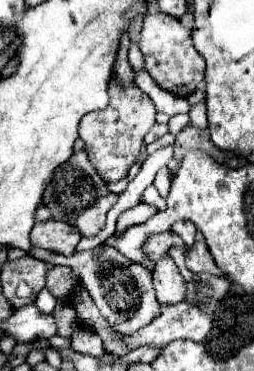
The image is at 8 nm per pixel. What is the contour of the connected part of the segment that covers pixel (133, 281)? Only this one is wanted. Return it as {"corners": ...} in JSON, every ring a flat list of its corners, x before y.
{"corners":[[101,243,95,249,79,251,79,253,73,253,68,257,32,247,28,255,55,266,71,267,73,273,77,275,77,279,85,285,85,289,93,297,101,315,119,333,131,335,137,329,145,327,153,317,159,315,159,303,155,299,155,291,153,291,153,283,151,283,151,271,147,271,147,267,143,267,141,263,135,263,135,261,127,259,115,247,109,247,109,245]]}

